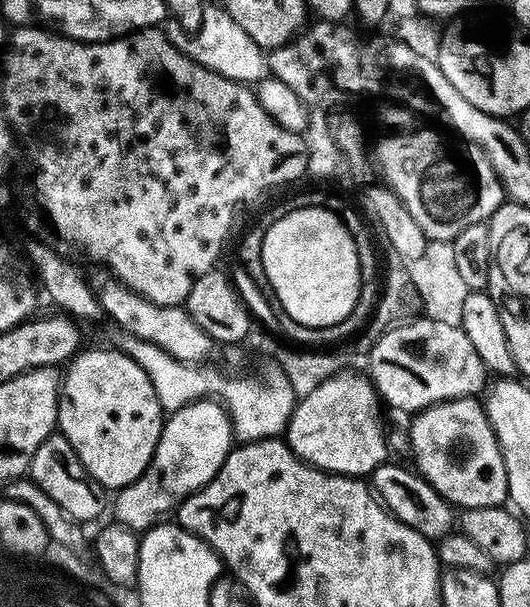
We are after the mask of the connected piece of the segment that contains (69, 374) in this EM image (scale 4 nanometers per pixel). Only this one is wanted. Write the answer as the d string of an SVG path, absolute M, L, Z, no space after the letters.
M86 347L68 361L61 377L61 399L57 401L57 428L60 435L71 442L87 474L91 474L102 489L120 490L135 482L147 470L159 442L163 409L155 394L155 386L151 386L151 378L143 374L141 367L126 352L108 347Z

